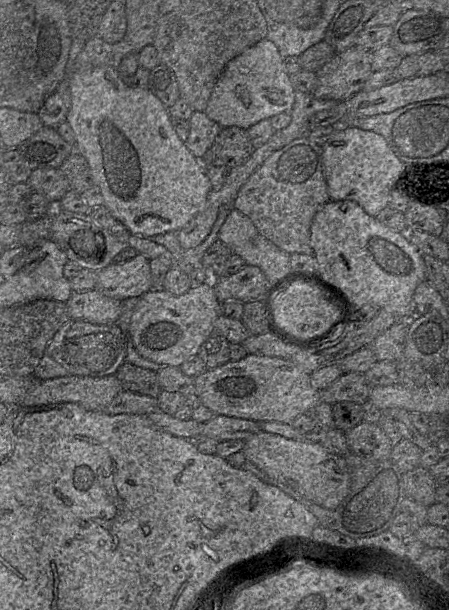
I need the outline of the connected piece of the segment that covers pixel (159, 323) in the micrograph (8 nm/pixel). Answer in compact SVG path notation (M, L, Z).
M213 278L203 284L194 284L179 296L163 288L153 288L139 297L131 317L129 336L143 358L161 367L179 368L186 360L198 355L203 343L215 332L221 306Z

